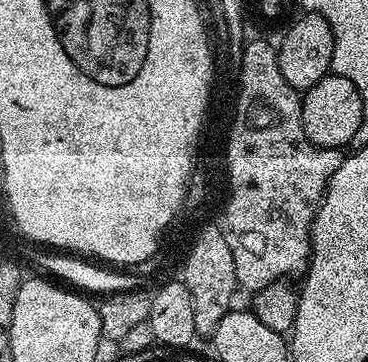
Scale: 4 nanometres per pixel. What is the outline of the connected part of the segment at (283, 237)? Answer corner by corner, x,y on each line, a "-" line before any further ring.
248,40
243,45
241,80
244,81
244,104
240,104
240,120
244,124
236,124
236,132
232,132
232,184
236,184
236,196
232,196
232,208
228,208
228,241
231,241
233,251
236,253
236,265
239,268
240,280
243,281
242,289
255,290
270,286
270,282
292,278
292,275
303,273
307,269
308,261
312,254
312,223
316,217
316,211
320,209
320,200
328,188
328,180
342,166
345,153
339,148
317,148
307,140
303,132
303,124
300,121
301,93
291,88
279,70
279,58
277,49
267,40

